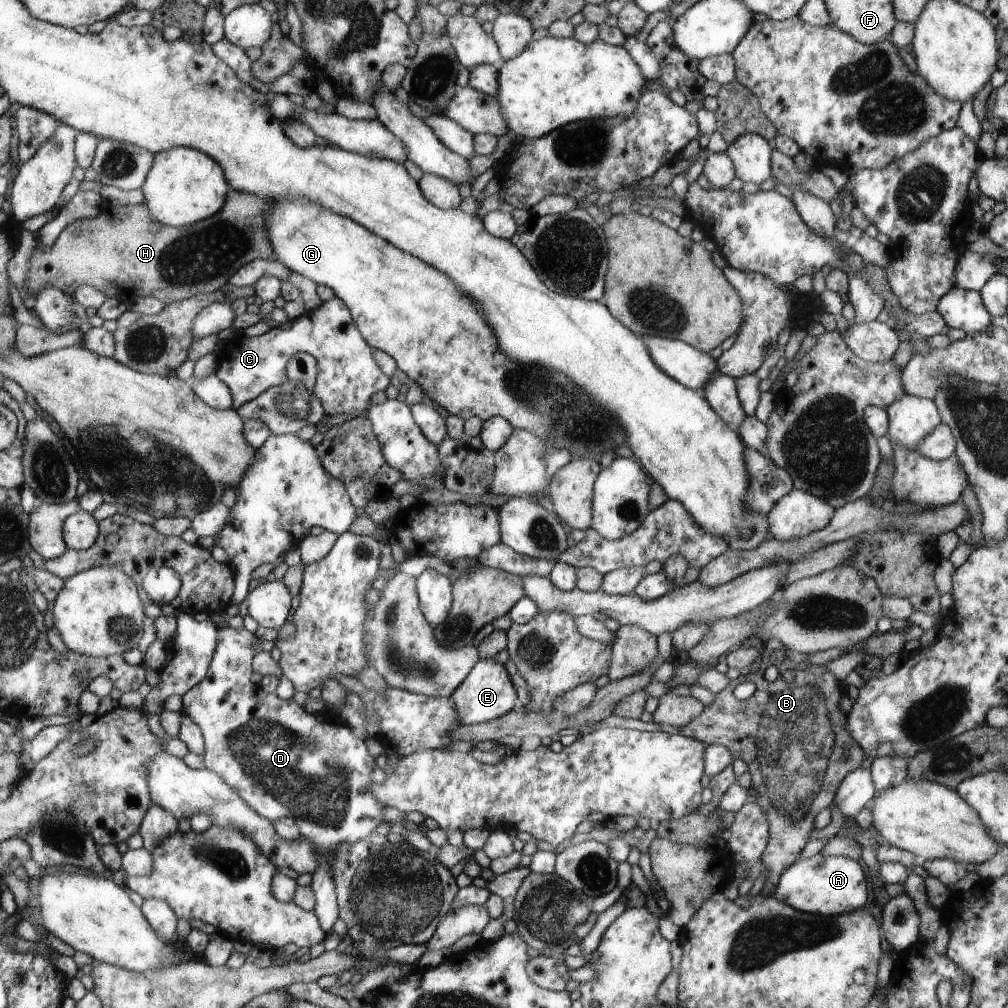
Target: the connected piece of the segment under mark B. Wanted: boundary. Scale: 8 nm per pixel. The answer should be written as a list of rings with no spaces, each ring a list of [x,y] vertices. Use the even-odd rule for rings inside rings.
[[[762,651],[761,656],[762,663],[756,672],[732,679],[724,690],[715,694],[710,704],[704,705],[696,718],[678,728],[685,737],[695,737],[707,745],[724,745],[734,760],[740,758],[748,765],[748,772],[751,774],[750,788],[756,788],[756,794],[751,799],[761,806],[769,824],[769,839],[761,858],[766,880],[760,895],[772,897],[780,875],[791,864],[796,864],[800,856],[804,856],[804,848],[808,848],[812,832],[816,832],[816,820],[820,820],[820,812],[824,812],[824,808],[832,808],[840,783],[847,774],[861,766],[866,753],[855,743],[851,733],[844,730],[844,714],[838,708],[842,690],[833,673],[826,672],[818,665],[801,670],[782,651]],[[769,666],[778,670],[776,680],[772,682],[764,677],[764,671]],[[790,670],[795,670],[795,678],[788,682],[784,676]],[[743,682],[754,682],[756,690],[748,699],[738,700],[734,697],[733,690]]]

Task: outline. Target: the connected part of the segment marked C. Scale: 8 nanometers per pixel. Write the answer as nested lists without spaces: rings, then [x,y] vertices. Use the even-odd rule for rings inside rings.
[[[335,296],[295,321],[288,320],[283,326],[272,326],[263,335],[234,336],[226,352],[219,355],[215,372],[230,389],[233,398],[231,408],[237,411],[268,388],[284,384],[288,361],[298,353],[311,354],[317,360],[315,393],[326,417],[350,414],[353,410],[357,410],[358,415],[367,416],[374,392],[382,392],[390,384],[390,378],[374,362],[372,347],[357,328],[350,309]]]

